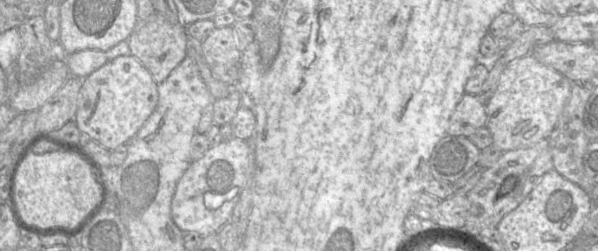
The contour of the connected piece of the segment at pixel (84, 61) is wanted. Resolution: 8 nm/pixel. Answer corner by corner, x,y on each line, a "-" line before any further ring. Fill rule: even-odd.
122,41
107,51
82,50
72,53
67,56
66,64
71,76
84,79
107,62
129,54
129,42

